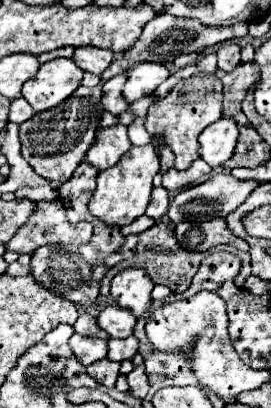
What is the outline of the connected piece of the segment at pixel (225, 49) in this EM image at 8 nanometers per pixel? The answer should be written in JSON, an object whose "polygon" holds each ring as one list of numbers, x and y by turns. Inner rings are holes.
{"polygon":[[224,43,216,55,218,55,218,69,222,71,232,71,240,63,240,47,234,43]]}

